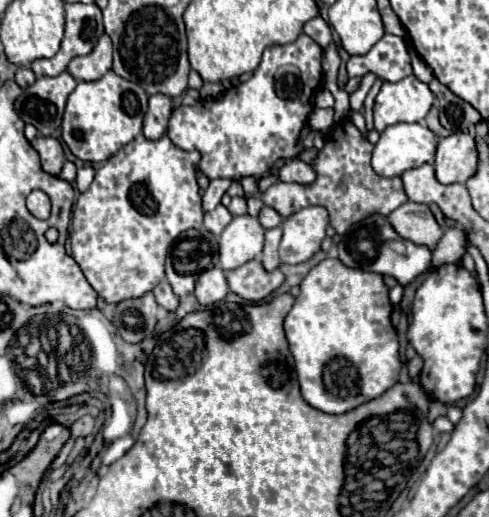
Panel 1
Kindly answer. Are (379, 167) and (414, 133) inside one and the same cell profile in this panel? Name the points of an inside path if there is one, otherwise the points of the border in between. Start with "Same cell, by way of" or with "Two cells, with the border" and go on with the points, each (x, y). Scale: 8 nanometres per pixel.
Same cell, by way of (393, 150)

